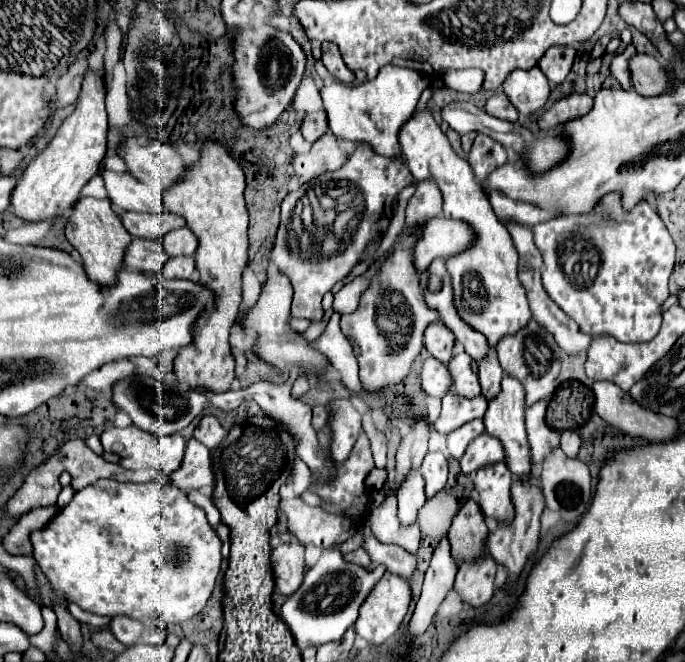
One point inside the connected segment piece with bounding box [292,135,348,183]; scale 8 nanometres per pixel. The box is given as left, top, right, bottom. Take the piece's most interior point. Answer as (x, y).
(324, 155)

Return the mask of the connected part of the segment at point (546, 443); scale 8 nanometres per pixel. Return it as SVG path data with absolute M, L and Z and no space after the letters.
M544 399L544 401L534 403L532 407L526 409L526 433L528 433L534 471L540 471L542 469L542 461L554 449L560 447L560 433L548 429L548 425L544 423L546 405L548 405L548 401Z

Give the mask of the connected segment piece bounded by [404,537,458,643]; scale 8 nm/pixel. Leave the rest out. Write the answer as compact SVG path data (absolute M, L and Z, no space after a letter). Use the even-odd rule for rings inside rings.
M444 537L430 561L430 567L426 571L426 579L424 579L424 587L422 587L422 595L416 603L416 609L410 617L408 629L406 629L406 641L410 643L414 637L422 635L426 631L426 627L432 623L434 613L438 609L438 605L444 601L446 593L452 589L454 585L454 577L456 577L458 565L454 563L454 559L450 557L450 545L448 539Z

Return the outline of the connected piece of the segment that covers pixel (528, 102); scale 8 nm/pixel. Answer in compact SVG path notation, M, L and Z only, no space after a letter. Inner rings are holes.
M538 65L530 69L510 71L508 77L502 81L502 89L520 115L530 115L540 111L546 105L550 93L548 79Z

